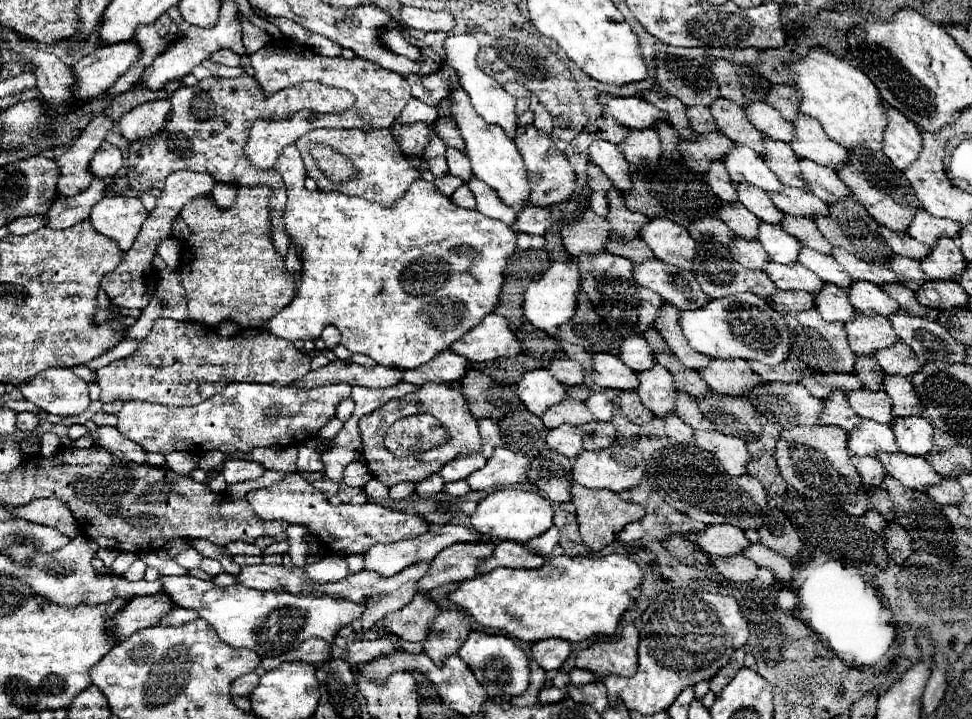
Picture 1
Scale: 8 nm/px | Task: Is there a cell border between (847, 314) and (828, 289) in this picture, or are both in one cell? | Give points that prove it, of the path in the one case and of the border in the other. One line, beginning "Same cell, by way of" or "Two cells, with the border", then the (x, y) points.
Same cell, by way of (830, 299)

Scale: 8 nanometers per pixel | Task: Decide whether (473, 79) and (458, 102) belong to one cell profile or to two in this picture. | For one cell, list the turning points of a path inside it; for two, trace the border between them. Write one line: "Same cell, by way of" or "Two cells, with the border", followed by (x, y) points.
Two cells, with the border (460, 87), (467, 92), (476, 113), (479, 113), (485, 122), (499, 125), (500, 129), (503, 129), (510, 139), (513, 139)

